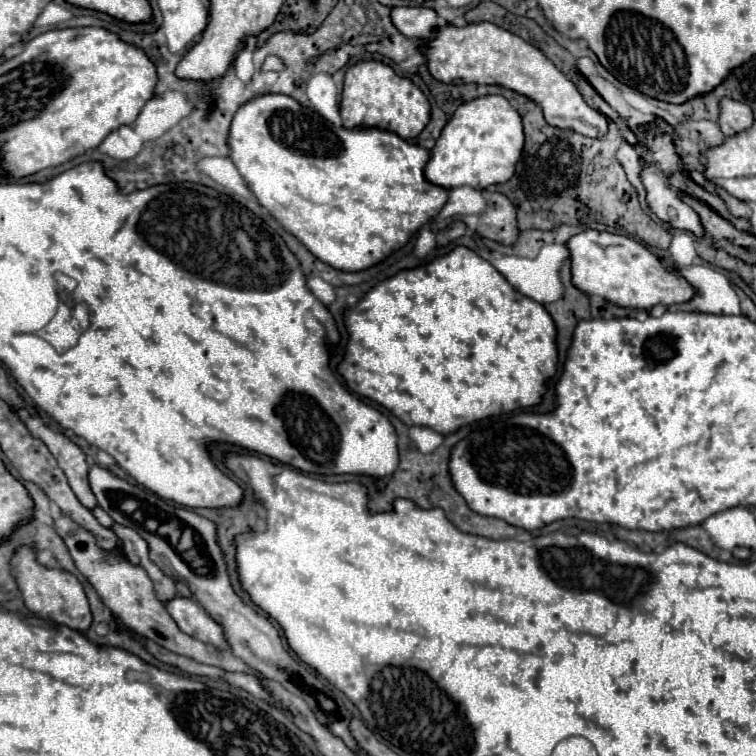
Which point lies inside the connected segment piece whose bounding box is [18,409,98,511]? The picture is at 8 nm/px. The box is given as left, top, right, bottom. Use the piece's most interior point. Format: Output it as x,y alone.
73,462

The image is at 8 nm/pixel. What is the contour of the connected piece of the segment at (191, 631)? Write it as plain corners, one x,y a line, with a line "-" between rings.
174,597
164,603
166,611
170,617
176,621
176,625
190,637
202,641
202,643
212,643
220,649
228,649
226,639
222,637
222,627
210,617
206,617
204,609
190,597

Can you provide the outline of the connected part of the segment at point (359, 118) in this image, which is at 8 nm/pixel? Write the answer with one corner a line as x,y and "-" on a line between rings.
360,61
346,71
340,115
346,129
378,127
392,131
402,139
414,139
430,119
430,103
410,79
396,77
392,67
378,61

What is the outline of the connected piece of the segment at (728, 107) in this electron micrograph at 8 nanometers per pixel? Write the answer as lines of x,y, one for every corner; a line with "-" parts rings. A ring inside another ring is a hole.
722,99
722,113
718,125
726,137
734,137
736,133
750,129
752,123
754,115
748,105
742,105
734,99

